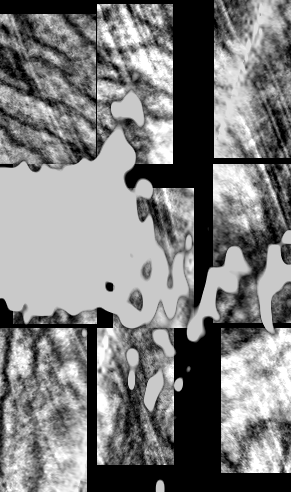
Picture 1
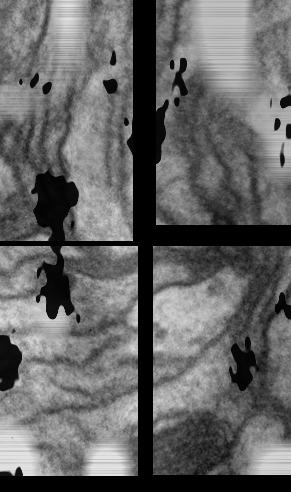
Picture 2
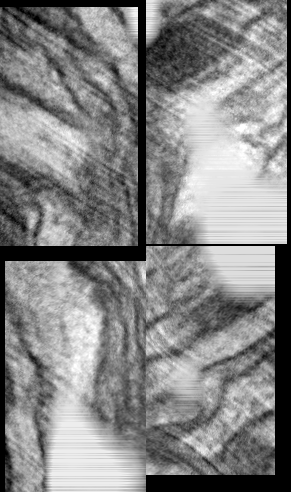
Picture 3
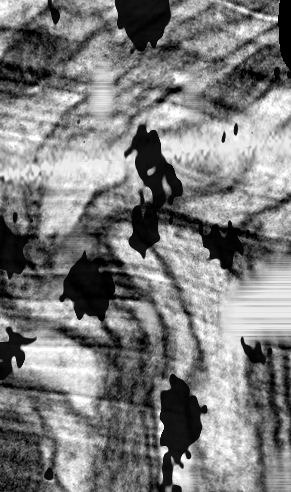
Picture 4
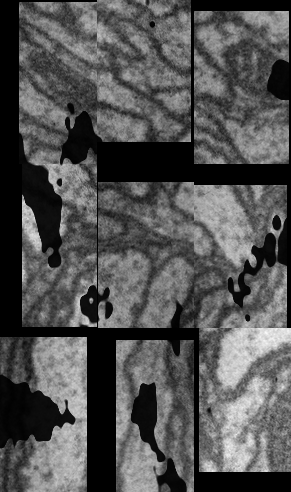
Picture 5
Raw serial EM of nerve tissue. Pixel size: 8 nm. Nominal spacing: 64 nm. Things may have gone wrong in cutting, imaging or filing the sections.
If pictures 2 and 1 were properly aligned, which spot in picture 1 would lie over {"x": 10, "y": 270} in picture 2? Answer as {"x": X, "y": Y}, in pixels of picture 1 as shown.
{"x": 42, "y": 154}

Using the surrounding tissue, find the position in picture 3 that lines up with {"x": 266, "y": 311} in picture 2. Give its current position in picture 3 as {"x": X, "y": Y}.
{"x": 151, "y": 193}

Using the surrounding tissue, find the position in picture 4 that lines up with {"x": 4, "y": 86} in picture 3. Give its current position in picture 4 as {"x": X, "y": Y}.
{"x": 26, "y": 319}

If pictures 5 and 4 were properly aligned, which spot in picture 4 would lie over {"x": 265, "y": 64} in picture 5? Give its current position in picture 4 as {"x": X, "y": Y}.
{"x": 15, "y": 58}

